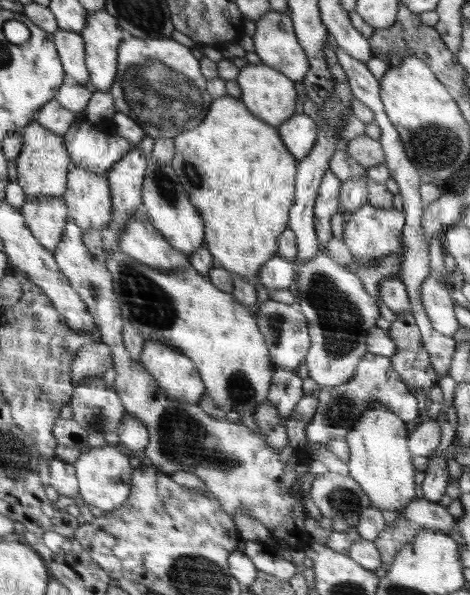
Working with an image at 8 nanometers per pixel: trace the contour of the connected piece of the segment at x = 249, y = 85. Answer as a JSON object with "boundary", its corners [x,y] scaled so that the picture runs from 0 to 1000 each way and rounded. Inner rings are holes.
{"boundary":[[[528,108],[519,111],[500,136],[513,148],[511,166],[557,203],[591,213],[630,190],[630,150],[626,136],[617,136],[598,118],[583,116],[566,108]]]}

